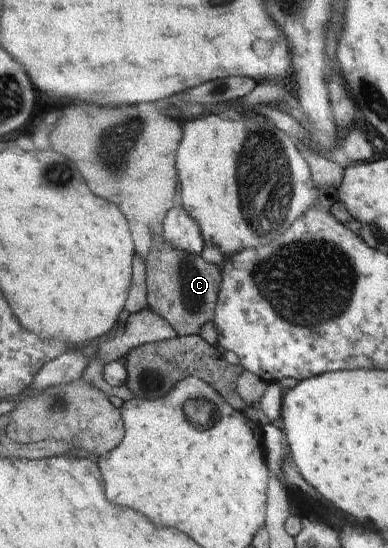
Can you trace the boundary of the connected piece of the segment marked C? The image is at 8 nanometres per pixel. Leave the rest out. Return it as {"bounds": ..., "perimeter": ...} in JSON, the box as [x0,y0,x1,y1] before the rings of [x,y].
{"bounds":[146,234,223,337],"perimeter":[[[163,234],[154,237],[146,263],[148,308],[174,323],[180,337],[198,335],[206,322],[213,322],[223,283],[221,265],[208,263],[201,255],[174,248]]]}

